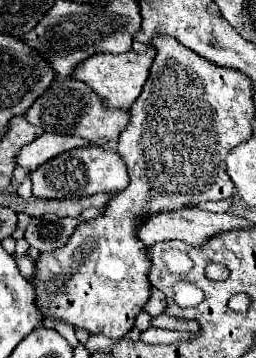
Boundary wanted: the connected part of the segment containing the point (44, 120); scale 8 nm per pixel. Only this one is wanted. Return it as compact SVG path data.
M59 78L45 90L43 96L39 96L35 100L35 104L27 110L25 118L31 124L43 128L45 132L79 136L79 138L91 140L97 146L111 148L111 144L117 144L117 136L121 134L121 128L125 128L129 112L127 110L117 110L117 108L115 110L105 108L101 104L101 100L97 100L95 92L91 92L91 88L87 84L81 84L79 80Z

